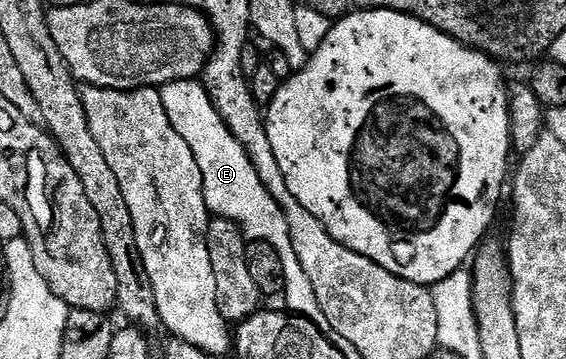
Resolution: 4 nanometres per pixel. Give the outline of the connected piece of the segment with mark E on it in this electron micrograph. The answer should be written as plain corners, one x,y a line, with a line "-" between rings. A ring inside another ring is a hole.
198,79
172,81
164,84
160,90
164,113
168,113
168,119
172,121
176,133
180,133
180,137
188,141
188,149
192,149
196,165
200,165
207,208
217,218
232,219
243,232
261,237
274,246
276,253
280,253
280,261
284,261
285,306
293,314
311,319
325,335
333,336
332,325
328,325
328,317
324,317
320,301
316,301
316,289
312,289
312,281
308,281
308,273
304,273
304,265
300,265
300,257
296,257
296,249
292,249
292,237
284,213
258,176
244,145
230,132
220,113
212,105
205,83

